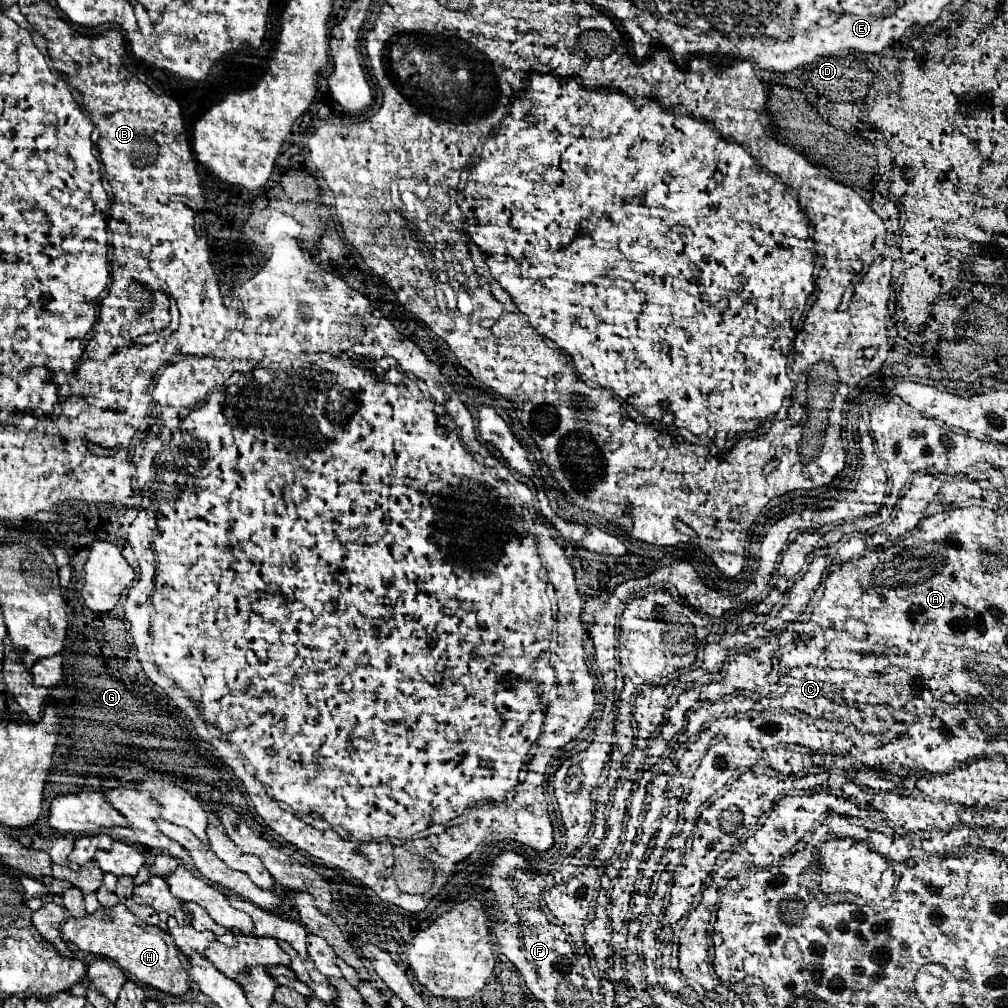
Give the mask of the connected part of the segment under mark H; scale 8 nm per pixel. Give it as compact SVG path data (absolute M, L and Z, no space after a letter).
M121 903L109 909L101 907L97 913L81 919L67 919L63 925L63 939L75 943L85 953L103 955L115 961L127 975L131 975L139 983L161 989L169 995L181 997L191 989L191 977L179 959L179 949L173 943L171 935L159 927L145 925Z

